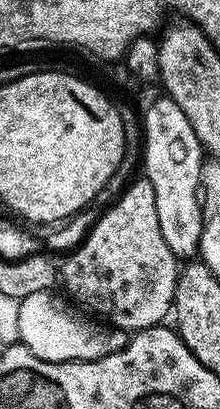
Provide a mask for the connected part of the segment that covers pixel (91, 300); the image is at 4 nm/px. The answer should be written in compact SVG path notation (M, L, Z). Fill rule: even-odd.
M138 177L122 193L121 200L94 223L80 247L64 259L59 267L63 287L65 283L66 289L106 324L132 333L164 324L165 314L172 312L179 260L163 241L159 213L155 213L155 189L144 177Z

